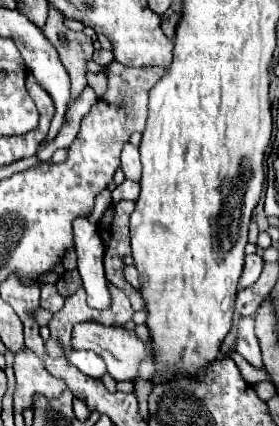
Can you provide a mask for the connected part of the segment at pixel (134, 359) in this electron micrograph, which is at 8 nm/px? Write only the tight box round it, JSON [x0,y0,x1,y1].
[73,323,145,379]

